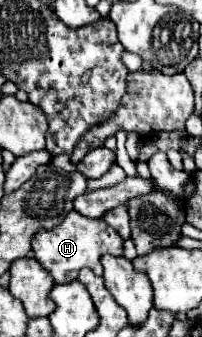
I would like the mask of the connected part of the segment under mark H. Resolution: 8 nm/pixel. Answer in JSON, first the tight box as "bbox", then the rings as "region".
{"bbox":[32,211,124,283],"region":[[[70,211],[58,227],[50,231],[38,231],[38,235],[34,235],[32,251],[36,253],[36,261],[50,273],[54,283],[70,283],[78,277],[82,267],[90,267],[96,275],[102,275],[100,257],[106,253],[124,255],[122,243],[124,239],[118,235],[118,231],[114,231],[102,219],[90,219],[78,211]]]}

